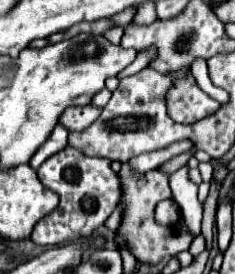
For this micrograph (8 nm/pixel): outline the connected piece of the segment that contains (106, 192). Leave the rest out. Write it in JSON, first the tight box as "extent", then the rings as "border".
{"extent":[31,146,121,244],"border":[[[67,146],[61,152],[49,156],[37,170],[39,180],[53,192],[59,194],[59,206],[55,212],[39,220],[31,232],[31,240],[35,244],[61,244],[71,240],[81,240],[91,236],[95,228],[99,228],[115,210],[121,200],[121,184],[119,176],[111,170],[111,162],[103,158],[89,158],[83,152]]]}

